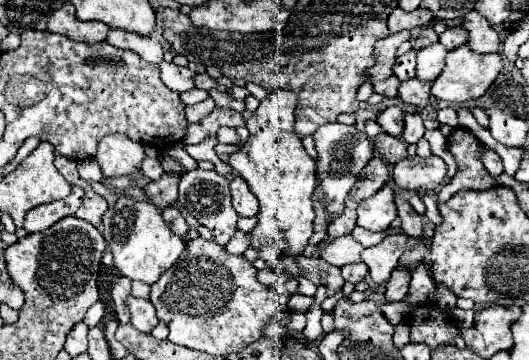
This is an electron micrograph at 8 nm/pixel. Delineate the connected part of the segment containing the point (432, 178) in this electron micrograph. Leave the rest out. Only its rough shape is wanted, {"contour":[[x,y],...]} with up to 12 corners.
{"contour":[[437,155],[407,157],[393,167],[401,189],[435,189],[447,165]]}

